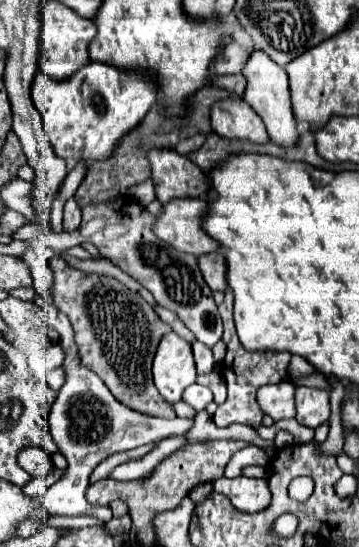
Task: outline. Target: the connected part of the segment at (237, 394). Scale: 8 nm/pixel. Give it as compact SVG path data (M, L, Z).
M229 290L225 292L225 300L219 306L219 314L221 314L223 326L225 326L223 342L227 344L227 356L223 360L223 372L221 374L223 374L225 382L227 382L229 396L217 408L215 416L213 416L213 422L219 428L231 426L231 424L247 424L247 426L251 426L251 428L257 430L259 424L261 424L261 420L263 420L263 412L261 412L261 408L259 408L259 404L255 400L255 392L263 384L287 380L287 366L289 366L291 354L287 354L287 352L247 352L243 348L243 344L237 338L235 324L233 324L233 294Z

